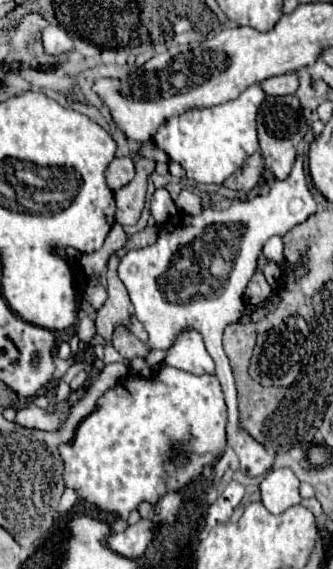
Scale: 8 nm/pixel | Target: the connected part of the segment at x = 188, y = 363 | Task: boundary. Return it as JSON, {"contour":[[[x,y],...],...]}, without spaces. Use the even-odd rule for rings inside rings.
{"contour":[[[187,331],[183,333],[175,345],[167,349],[165,365],[183,369],[193,375],[203,375],[203,373],[213,373],[213,359],[207,353],[199,333]]]}

